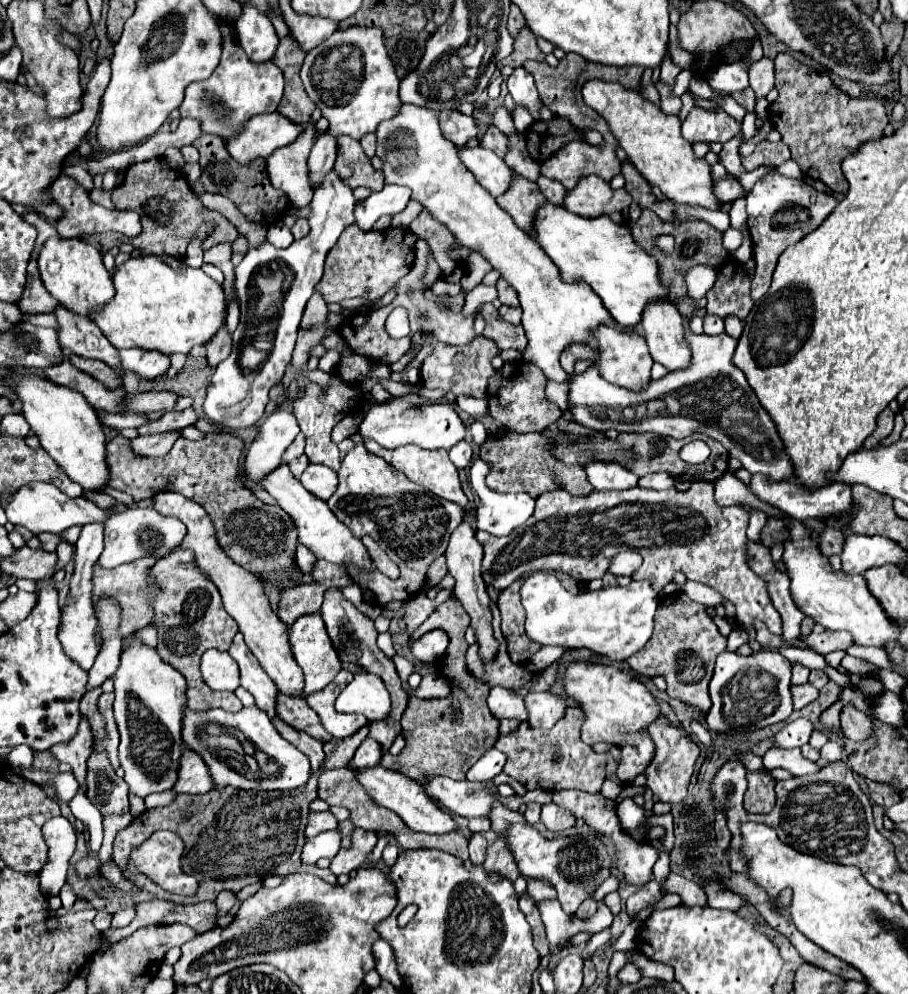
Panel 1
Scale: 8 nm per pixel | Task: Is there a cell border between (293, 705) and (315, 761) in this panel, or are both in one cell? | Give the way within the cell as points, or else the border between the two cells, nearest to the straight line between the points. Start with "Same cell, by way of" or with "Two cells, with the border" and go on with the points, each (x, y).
Two cells, with the border (279, 719), (286, 722), (288, 726), (301, 730), (323, 743)

